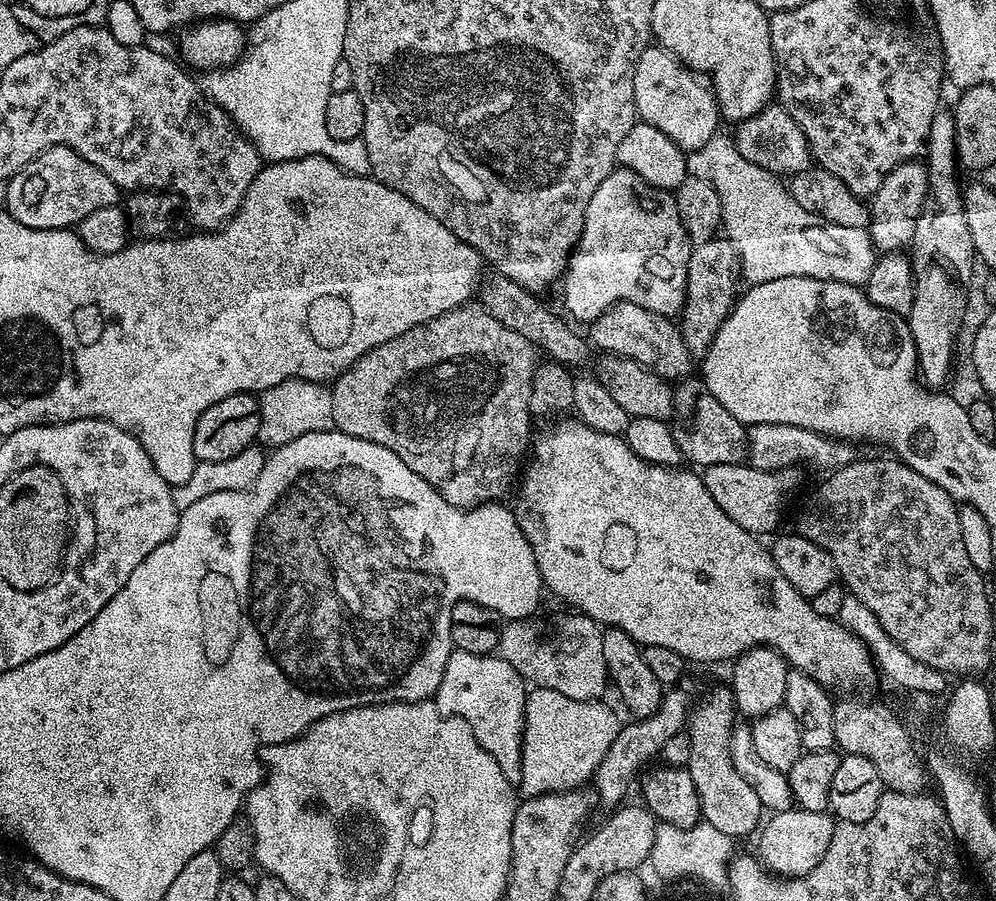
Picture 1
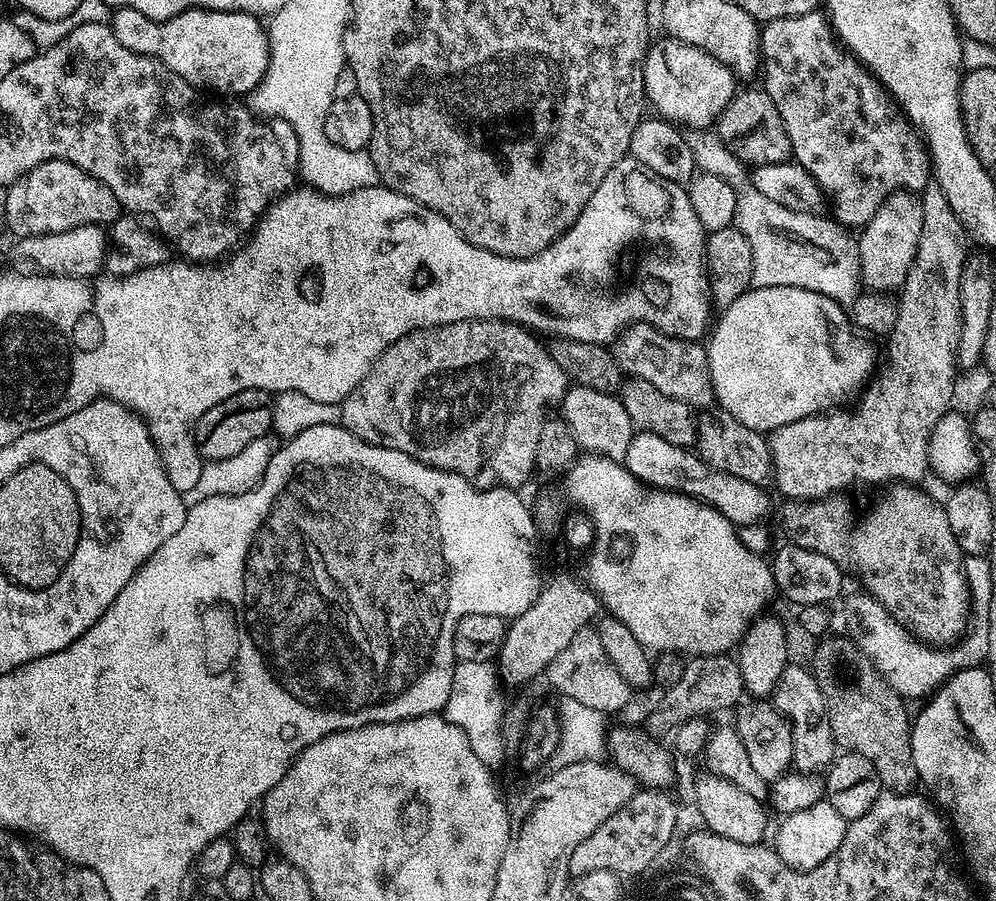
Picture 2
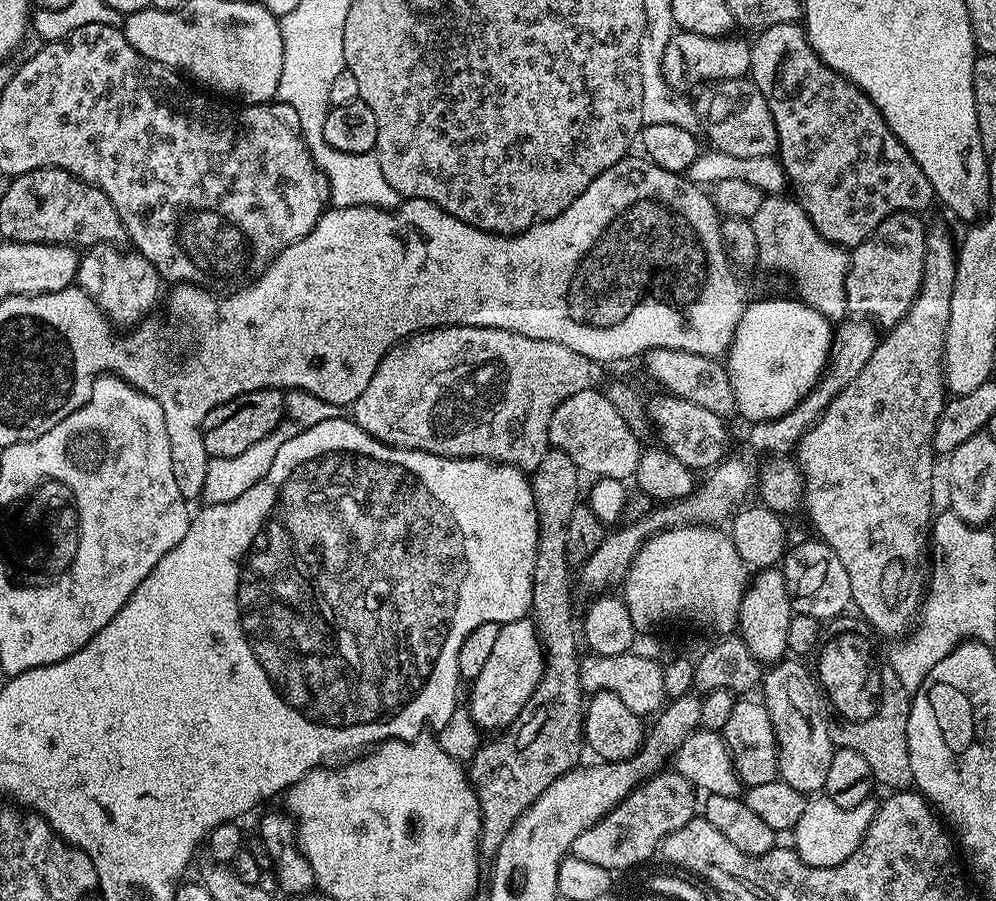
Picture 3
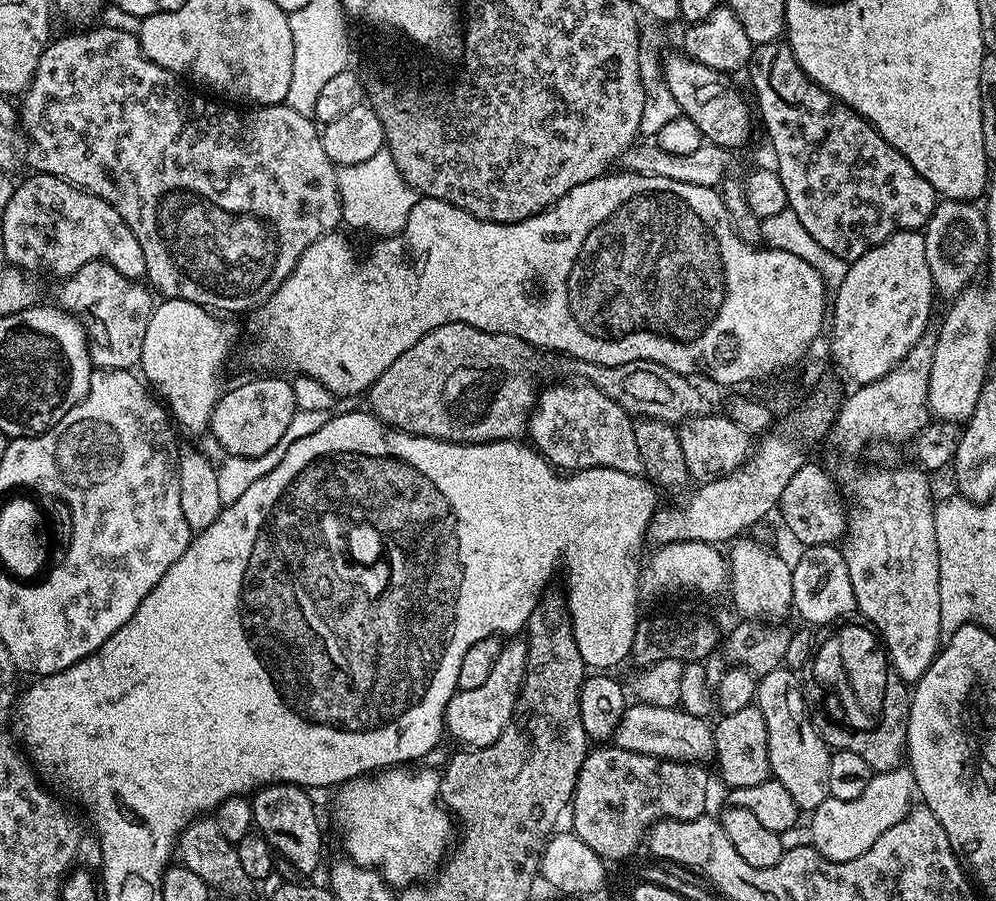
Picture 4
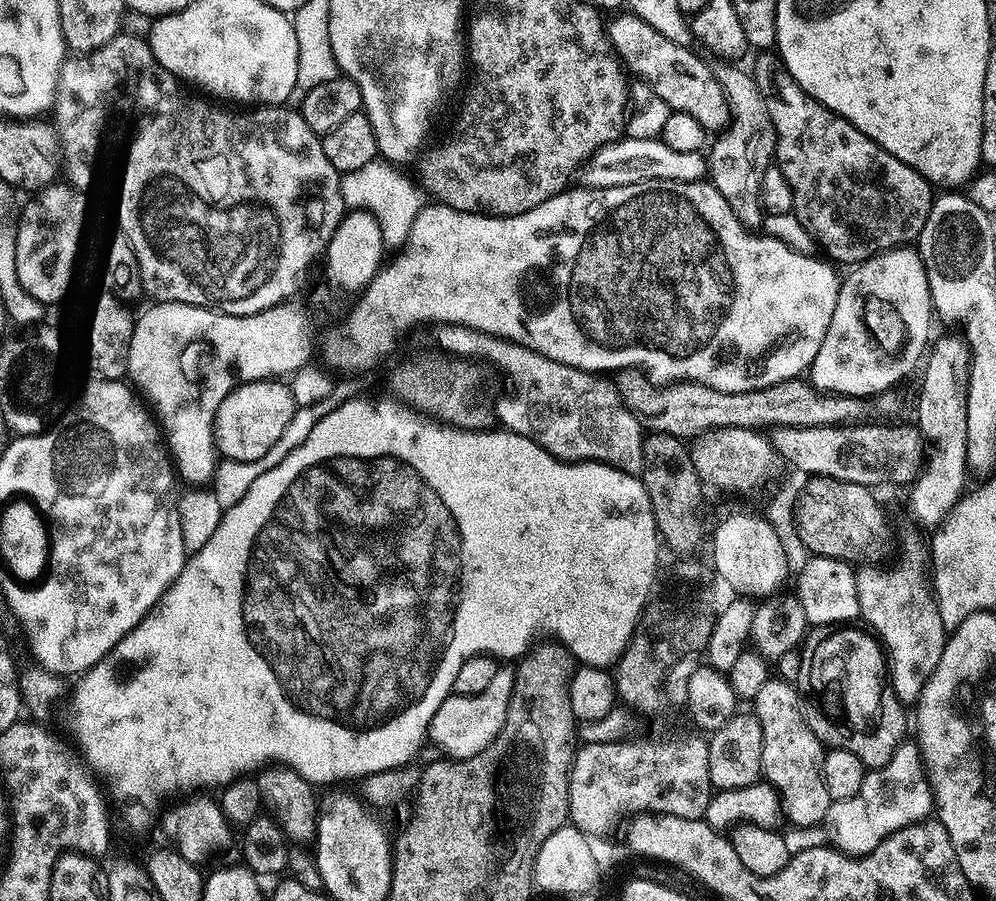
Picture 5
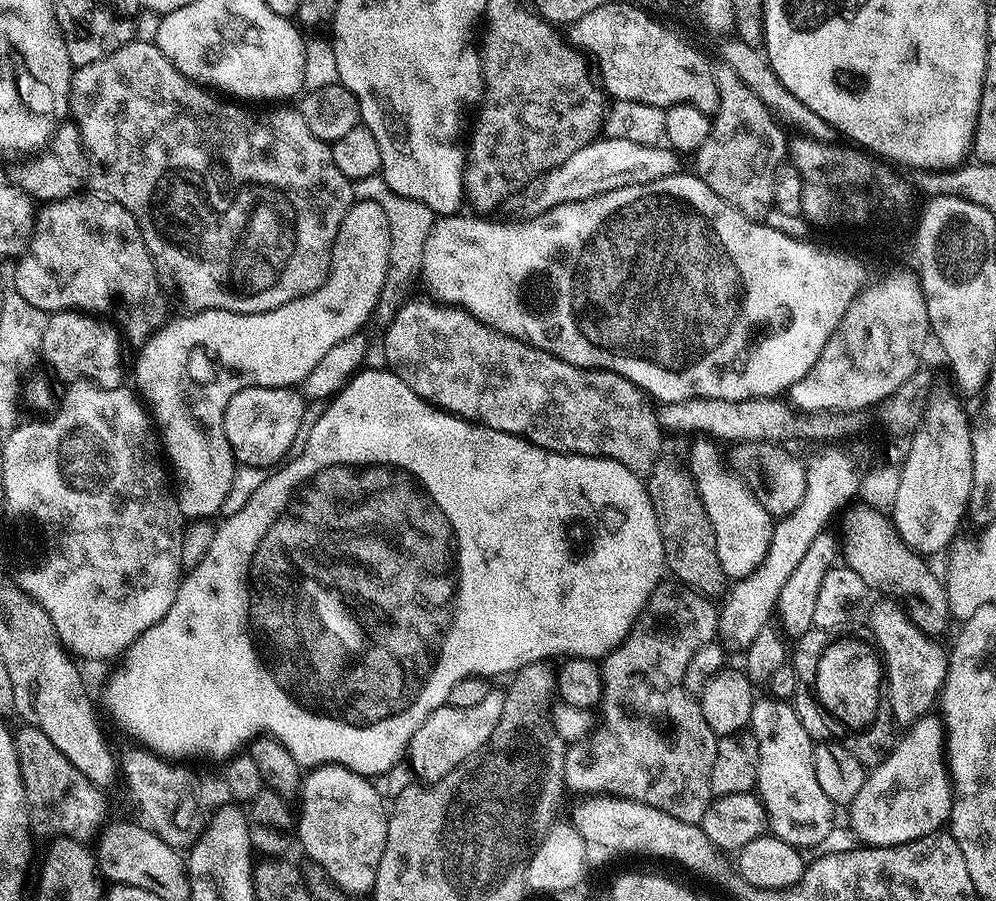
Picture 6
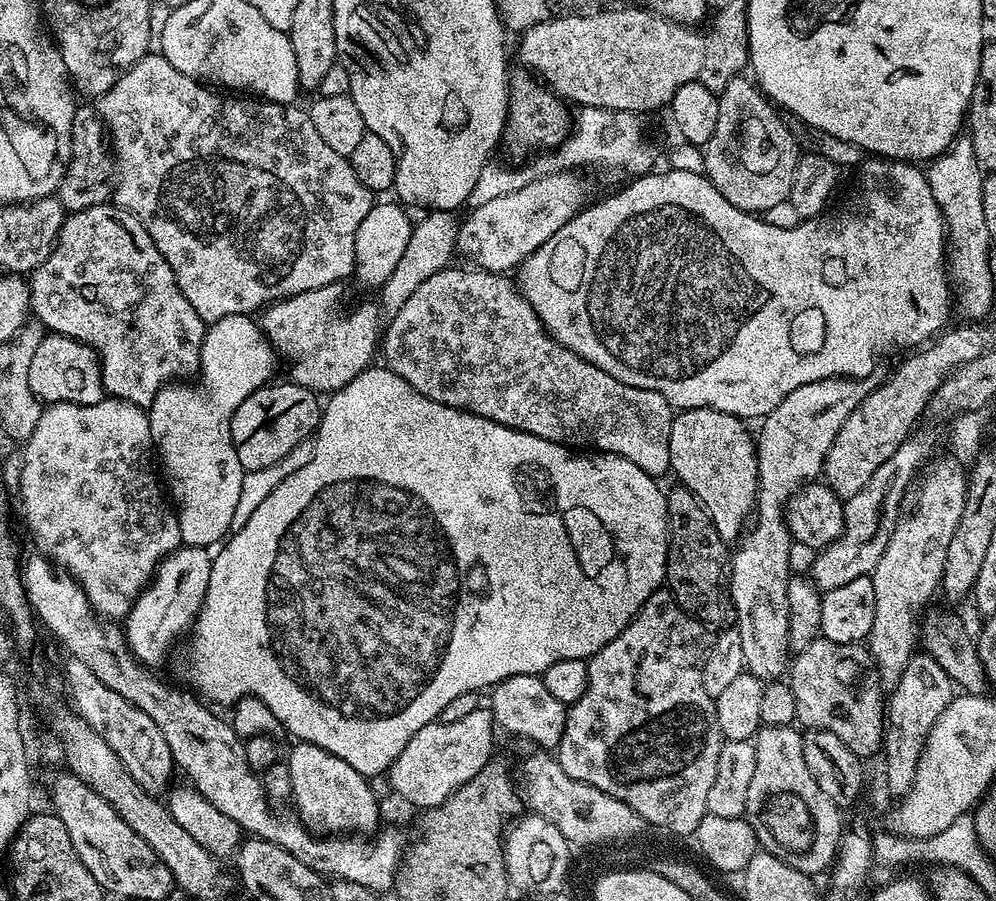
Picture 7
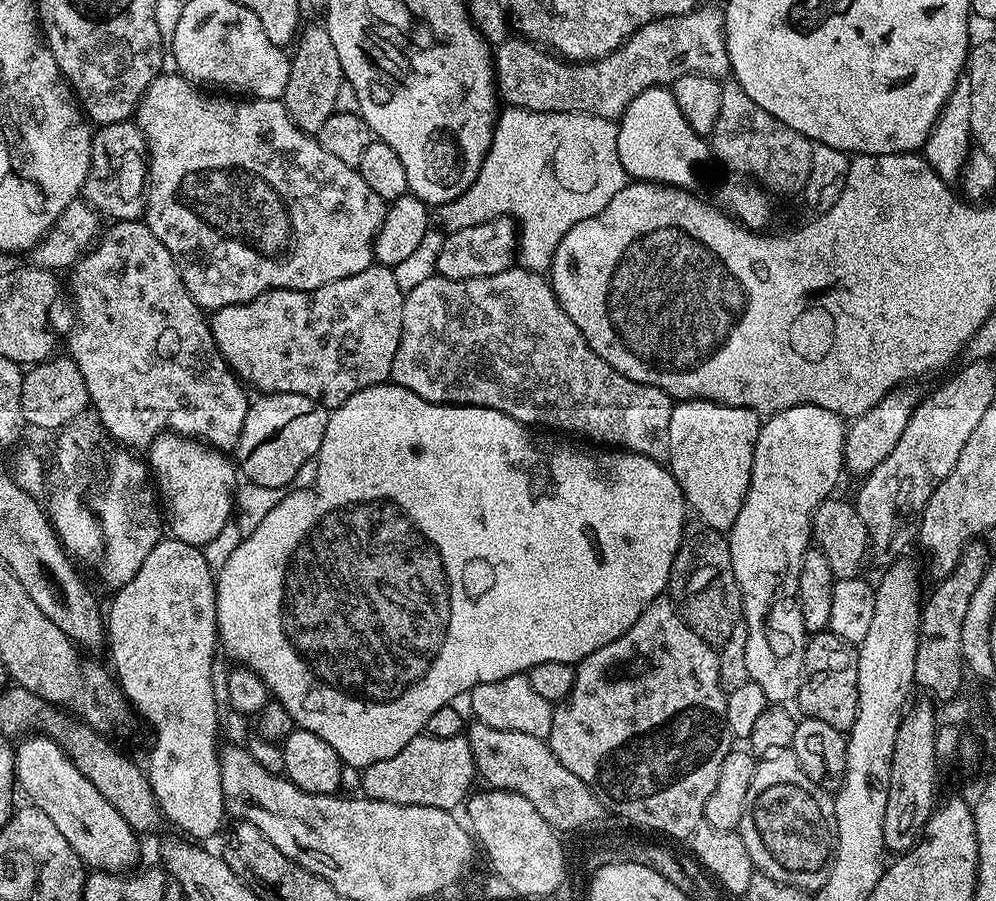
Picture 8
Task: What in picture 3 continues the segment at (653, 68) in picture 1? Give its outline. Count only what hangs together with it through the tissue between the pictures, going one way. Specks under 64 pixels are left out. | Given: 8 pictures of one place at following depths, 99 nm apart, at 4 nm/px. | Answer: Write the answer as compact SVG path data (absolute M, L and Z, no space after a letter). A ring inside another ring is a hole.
M679 30L673 31L670 42L666 42L666 50L662 54L661 69L664 71L665 81L673 90L684 90L682 88L692 88L695 84L700 84L703 80L712 80L711 82L719 82L723 80L734 80L740 77L747 77L752 66L752 50L749 41L746 39L739 40L736 34L729 35L727 38L723 36L703 36L702 34L694 34L693 32L681 32Z

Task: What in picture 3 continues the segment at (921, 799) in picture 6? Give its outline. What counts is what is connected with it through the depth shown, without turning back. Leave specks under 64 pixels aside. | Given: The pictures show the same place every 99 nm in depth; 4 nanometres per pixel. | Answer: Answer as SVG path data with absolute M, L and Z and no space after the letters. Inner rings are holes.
M827 798L809 799L802 818L798 818L795 828L790 832L796 855L810 868L838 866L846 858L850 858L854 850L858 850L870 822L876 816L877 807L877 801L872 798L853 808L843 808L838 806L838 802Z

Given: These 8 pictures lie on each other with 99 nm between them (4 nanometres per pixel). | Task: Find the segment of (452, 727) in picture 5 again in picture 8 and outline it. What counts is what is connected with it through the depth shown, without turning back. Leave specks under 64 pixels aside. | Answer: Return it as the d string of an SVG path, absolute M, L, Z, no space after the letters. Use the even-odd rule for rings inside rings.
M421 734L412 738L394 758L383 759L363 769L361 776L363 793L369 799L453 811L467 799L476 771L473 752L465 735L434 738Z

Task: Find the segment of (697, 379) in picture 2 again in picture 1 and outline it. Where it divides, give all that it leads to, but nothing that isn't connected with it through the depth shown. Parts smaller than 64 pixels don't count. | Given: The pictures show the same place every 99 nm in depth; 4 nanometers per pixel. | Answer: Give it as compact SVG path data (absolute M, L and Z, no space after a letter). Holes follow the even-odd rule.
M621 302L606 309L587 328L586 336L593 349L601 348L601 353L638 362L665 382L679 382L691 373L688 371L692 368L694 357L680 337L677 325L669 317L654 314L637 304Z

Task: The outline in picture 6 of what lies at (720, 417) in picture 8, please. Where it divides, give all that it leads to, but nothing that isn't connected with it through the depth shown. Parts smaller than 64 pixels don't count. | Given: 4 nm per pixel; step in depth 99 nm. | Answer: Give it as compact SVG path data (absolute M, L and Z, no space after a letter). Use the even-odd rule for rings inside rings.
M696 438L688 452L686 467L696 483L698 494L704 503L710 526L716 535L718 562L733 581L750 575L766 558L770 546L774 518L758 502L755 492L739 471L724 461L721 445L712 438Z

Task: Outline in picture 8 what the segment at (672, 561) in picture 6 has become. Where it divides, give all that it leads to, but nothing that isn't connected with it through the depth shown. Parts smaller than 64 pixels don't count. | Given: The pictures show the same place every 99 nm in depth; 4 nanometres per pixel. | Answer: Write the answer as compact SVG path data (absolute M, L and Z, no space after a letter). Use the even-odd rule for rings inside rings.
M699 522L689 523L684 538L680 541L676 551L666 592L672 603L676 605L677 610L680 611L680 616L686 622L686 626L690 626L690 630L694 630L694 634L698 634L698 638L702 638L713 646L722 646L726 643L730 634L734 634L734 630L741 623L742 609L740 590L736 587L725 533L716 532L710 526Z

